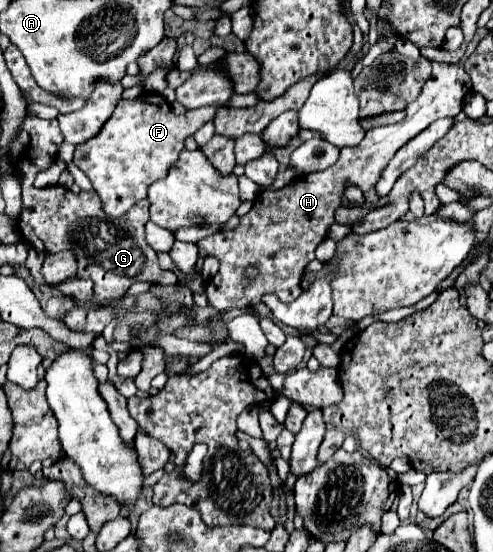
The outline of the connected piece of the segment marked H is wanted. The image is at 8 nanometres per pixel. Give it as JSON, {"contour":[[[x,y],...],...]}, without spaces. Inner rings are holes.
{"contour":[[[432,62],[432,76],[430,80],[424,84],[422,94],[410,102],[406,106],[406,118],[398,124],[392,126],[378,126],[374,130],[368,130],[364,140],[358,146],[352,148],[342,148],[340,158],[334,166],[330,166],[324,172],[314,172],[314,174],[306,174],[302,178],[296,178],[294,184],[288,184],[280,190],[264,190],[258,194],[258,198],[254,200],[252,210],[240,218],[238,226],[232,230],[224,230],[218,232],[214,236],[204,238],[202,242],[198,242],[198,248],[204,248],[210,256],[216,256],[220,260],[220,272],[216,274],[216,310],[228,310],[230,308],[230,298],[234,298],[234,304],[238,308],[250,308],[254,304],[260,302],[262,294],[276,294],[284,304],[294,302],[300,294],[300,280],[304,274],[304,268],[308,262],[314,260],[314,250],[316,246],[328,236],[330,226],[334,224],[334,212],[340,206],[340,196],[344,194],[344,182],[352,180],[356,186],[362,188],[362,192],[368,192],[370,188],[376,186],[384,166],[390,162],[390,158],[416,134],[420,134],[422,130],[426,130],[434,120],[438,118],[446,118],[446,116],[456,116],[462,110],[462,104],[466,100],[466,96],[472,90],[472,82],[470,76],[466,74],[466,70],[462,68],[462,64],[438,64]],[[248,266],[256,266],[258,268],[258,276],[248,278],[244,276],[244,270]]]}

